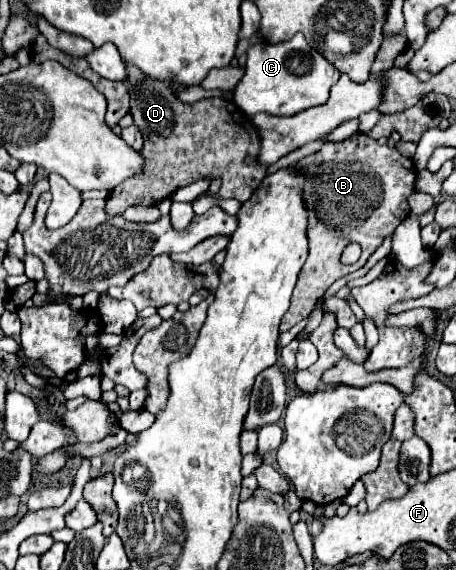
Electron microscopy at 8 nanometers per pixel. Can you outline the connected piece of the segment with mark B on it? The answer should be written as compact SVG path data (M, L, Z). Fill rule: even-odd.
M362 133L338 143L326 143L318 153L300 159L298 165L306 171L304 199L310 209L310 255L300 271L292 305L280 323L280 331L288 331L308 317L318 297L322 297L334 281L358 271L366 263L384 237L392 235L394 229L410 215L408 197L416 191L414 161L402 157L394 145L380 145ZM354 241L360 243L362 257L354 265L344 265L340 255L346 245Z

